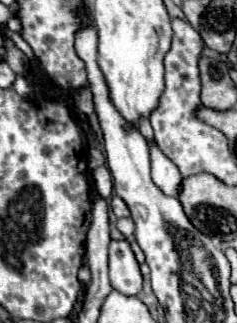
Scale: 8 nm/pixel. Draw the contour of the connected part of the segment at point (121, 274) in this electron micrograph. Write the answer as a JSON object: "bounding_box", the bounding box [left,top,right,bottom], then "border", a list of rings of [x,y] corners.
{"bounding_box":[109,239,141,295],"border":[[[111,239],[111,245],[109,245],[109,279],[111,279],[113,289],[127,293],[127,295],[139,295],[141,271],[139,271],[139,263],[131,251],[129,241]]]}

